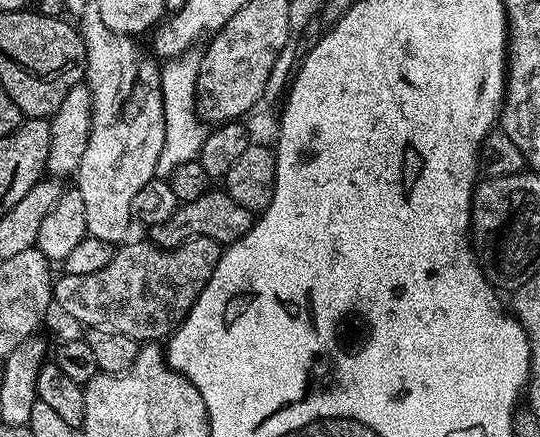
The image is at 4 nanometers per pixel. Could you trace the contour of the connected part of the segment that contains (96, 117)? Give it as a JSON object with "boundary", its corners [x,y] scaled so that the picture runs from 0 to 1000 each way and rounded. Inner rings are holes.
{"boundary":[[[169,43],[150,57],[150,73],[154,114],[161,119],[157,192],[169,211],[169,297],[165,327],[157,327],[157,355],[150,355],[150,373],[135,398],[135,423],[150,437],[150,458],[157,462],[163,535],[189,551],[220,556],[235,542],[235,522],[246,508],[246,446],[254,446],[254,437],[261,437],[261,428],[269,428],[269,419],[287,405],[291,364],[306,320],[298,158],[278,119],[272,124],[257,114],[250,96],[256,92],[248,82],[213,76],[181,43]]]}

